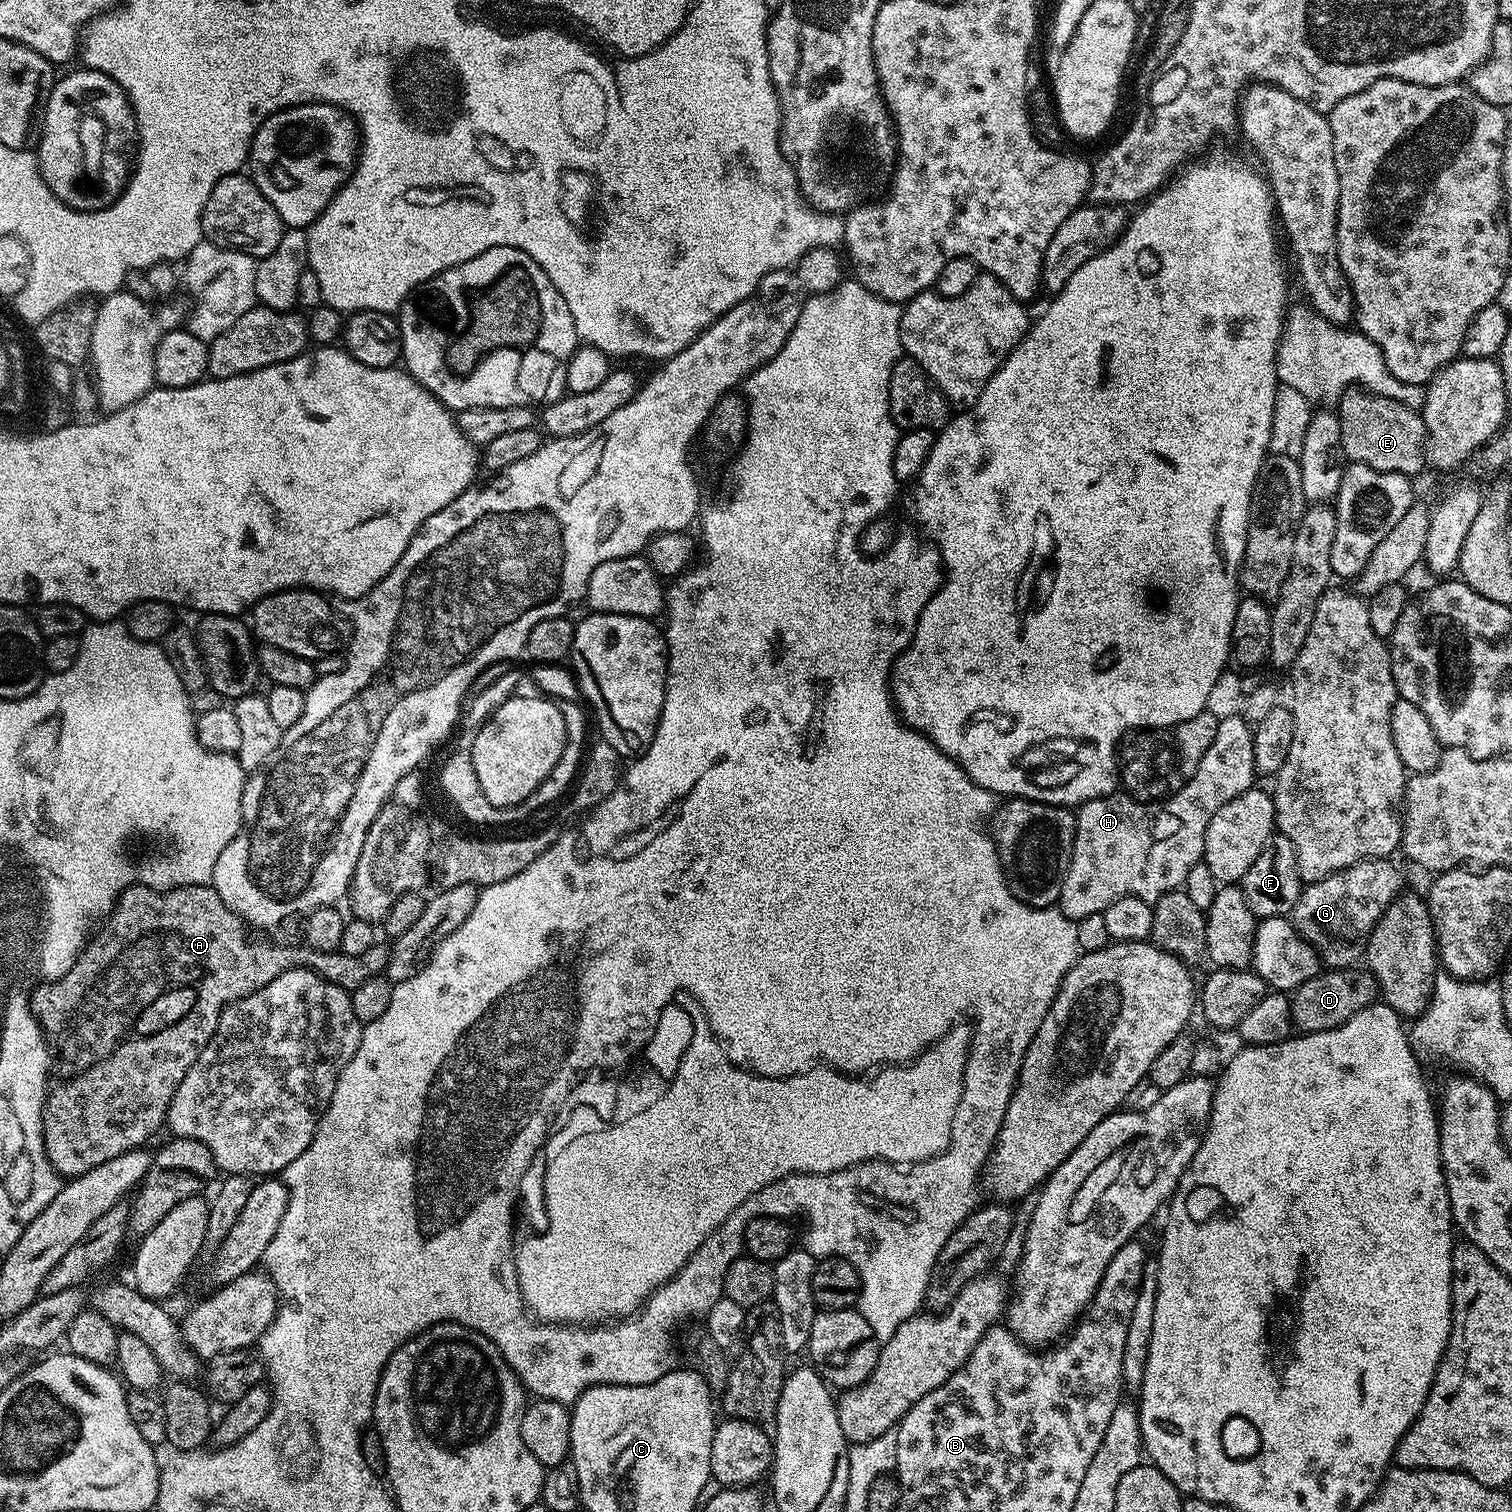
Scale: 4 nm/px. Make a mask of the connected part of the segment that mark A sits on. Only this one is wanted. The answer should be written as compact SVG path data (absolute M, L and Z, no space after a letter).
M135 883L125 892L121 892L116 905L112 911L103 917L104 924L91 933L90 939L85 944L80 957L70 966L70 970L62 978L51 982L37 983L33 988L30 997L32 1014L44 1031L44 1043L47 1044L50 1053L50 1071L48 1073L48 1097L44 1099L44 1149L48 1155L48 1160L52 1164L55 1172L60 1173L61 1177L71 1178L81 1176L98 1166L102 1162L110 1162L110 1158L118 1158L127 1152L135 1152L145 1147L144 1143L155 1134L159 1128L165 1127L168 1119L168 1107L174 1098L174 1090L186 1078L186 1070L194 1066L198 1054L210 1042L210 1038L216 1033L216 1023L220 1021L220 1015L224 1013L228 1005L236 1000L246 998L252 992L256 992L262 986L274 982L278 974L282 974L291 968L309 968L311 972L317 972L322 978L334 982L334 986L347 988L349 990L362 986L366 978L374 978L381 975L388 967L388 949L387 943L375 942L368 950L359 955L351 955L337 950L335 952L319 952L307 946L295 948L292 942L273 942L268 938L256 938L260 940L247 940L244 937L246 925L242 917L222 898L218 898L216 891L207 884L191 884L181 888L169 888L167 890L157 890L147 888L142 883Z

